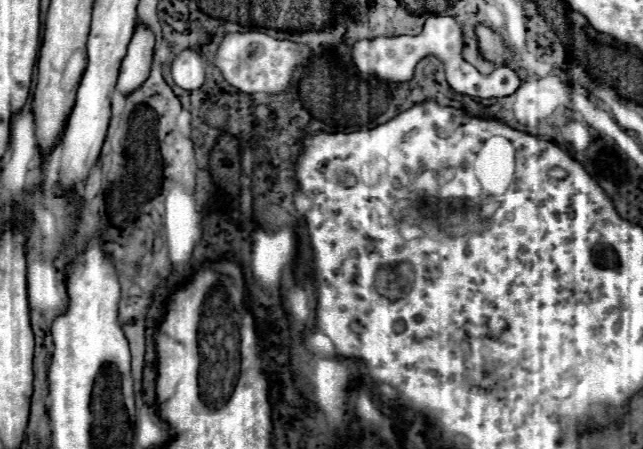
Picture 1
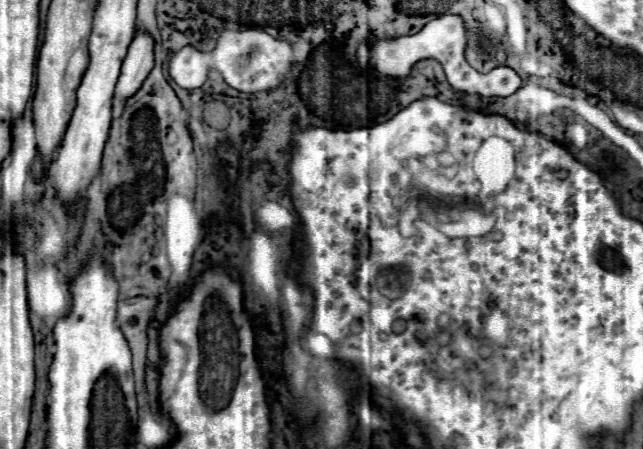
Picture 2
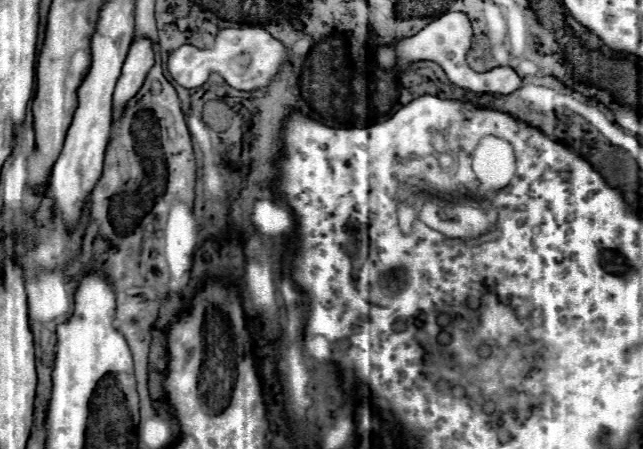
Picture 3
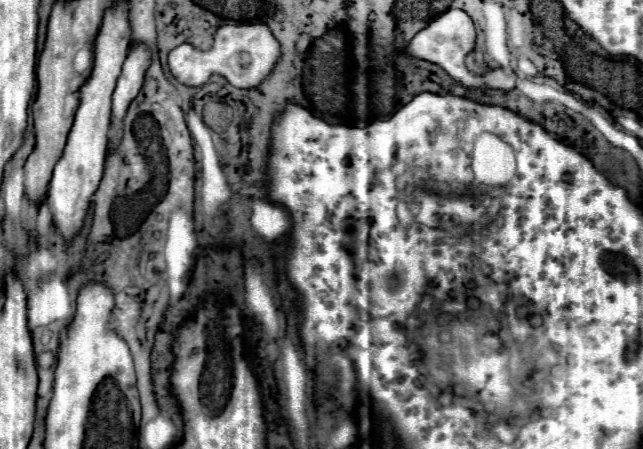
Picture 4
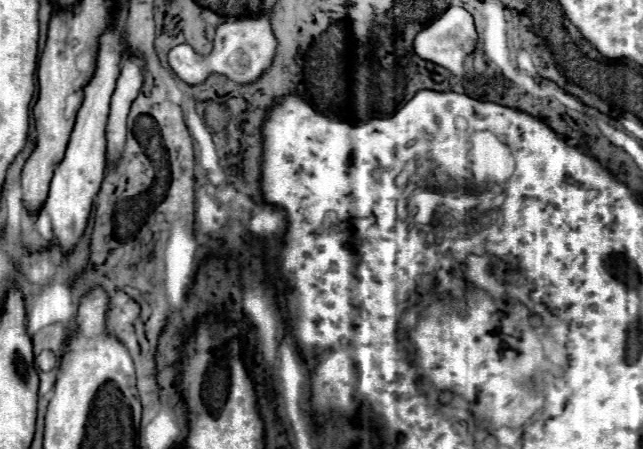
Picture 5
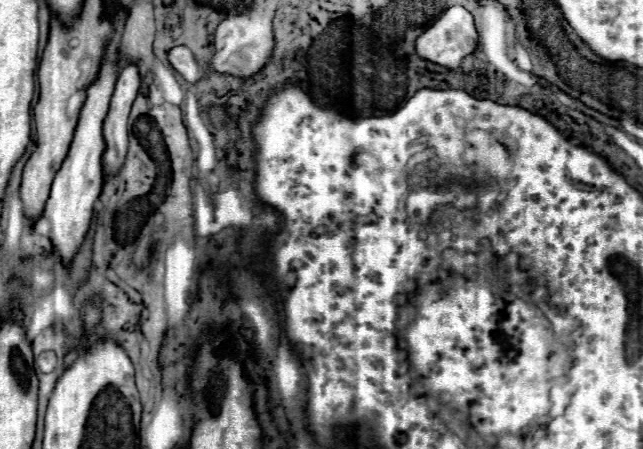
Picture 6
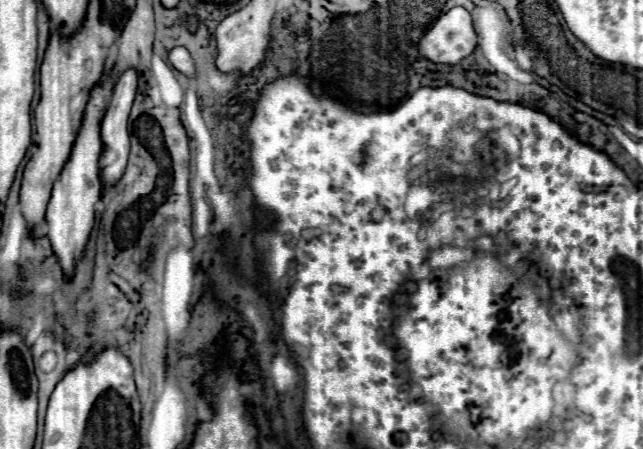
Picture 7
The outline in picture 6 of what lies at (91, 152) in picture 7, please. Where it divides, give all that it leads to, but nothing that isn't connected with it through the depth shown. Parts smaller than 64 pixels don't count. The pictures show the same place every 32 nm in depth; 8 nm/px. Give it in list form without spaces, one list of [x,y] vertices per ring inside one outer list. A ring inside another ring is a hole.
[[[108,54],[102,60],[100,74],[96,82],[88,88],[88,98],[84,102],[84,108],[80,112],[78,128],[74,132],[74,140],[70,144],[70,152],[58,170],[50,198],[46,202],[46,218],[50,220],[50,240],[56,248],[56,252],[62,258],[64,266],[70,266],[74,254],[78,254],[90,224],[92,224],[92,212],[94,212],[94,202],[98,200],[102,192],[102,152],[104,152],[104,138],[102,138],[102,124],[108,114],[108,104],[114,92],[118,68],[116,68],[116,58],[110,58]]]

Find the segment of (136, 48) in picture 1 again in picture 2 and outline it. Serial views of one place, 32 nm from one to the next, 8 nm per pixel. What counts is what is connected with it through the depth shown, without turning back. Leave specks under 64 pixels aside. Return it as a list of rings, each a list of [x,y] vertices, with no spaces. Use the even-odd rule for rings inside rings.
[[[138,32],[128,48],[128,54],[122,62],[122,72],[116,84],[116,98],[128,100],[128,96],[134,96],[146,76],[150,74],[154,66],[154,40],[152,36]]]

